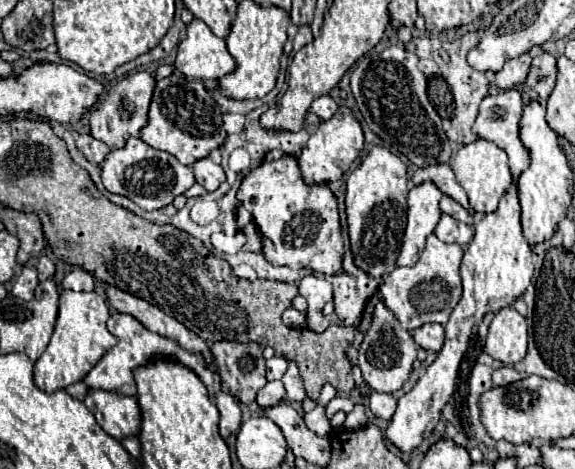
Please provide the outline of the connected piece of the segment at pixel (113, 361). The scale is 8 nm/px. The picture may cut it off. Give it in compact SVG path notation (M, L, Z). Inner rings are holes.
M114 313L110 315L108 319L108 331L118 339L118 345L114 345L96 365L94 369L86 375L84 383L88 387L94 387L94 389L108 389L108 391L116 391L116 393L122 393L122 395L136 395L136 385L134 385L134 379L132 379L132 369L136 369L138 365L144 365L148 359L156 357L156 355L164 355L164 357L172 357L176 361L180 361L182 365L190 367L200 379L202 383L206 385L210 397L214 397L218 391L220 391L220 377L206 367L204 359L200 355L190 355L188 351L184 351L182 347L178 347L174 341L170 339L164 339L156 333L150 333L144 325L140 325L140 321L136 321L134 317L130 315L124 315L124 313Z

